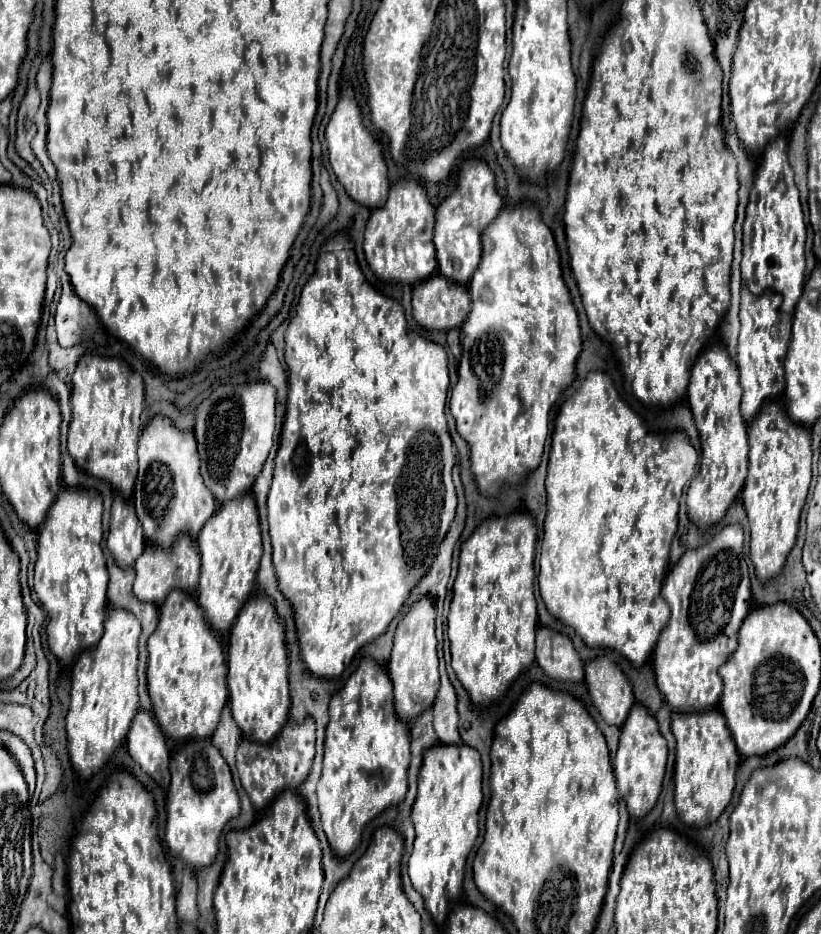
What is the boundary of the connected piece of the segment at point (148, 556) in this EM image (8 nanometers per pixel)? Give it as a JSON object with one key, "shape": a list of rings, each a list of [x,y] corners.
{"shape":[[[187,535],[179,537],[175,541],[173,549],[169,549],[169,551],[147,545],[147,549],[137,559],[137,565],[135,565],[135,571],[137,571],[135,585],[133,585],[135,597],[139,601],[161,605],[173,589],[187,589],[187,593],[193,593],[197,589],[197,581],[199,581],[199,571],[201,571],[199,567],[201,567],[201,563],[199,563],[197,543],[193,543]]]}

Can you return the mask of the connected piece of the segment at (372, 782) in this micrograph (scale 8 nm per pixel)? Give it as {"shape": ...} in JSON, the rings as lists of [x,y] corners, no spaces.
{"shape":[[[365,657],[361,665],[355,669],[355,673],[351,673],[343,689],[333,695],[329,703],[329,713],[331,713],[331,721],[327,725],[325,759],[323,759],[323,773],[317,785],[317,797],[319,797],[321,825],[333,853],[339,857],[347,857],[361,845],[361,835],[365,825],[381,811],[405,799],[407,769],[409,769],[409,731],[401,721],[397,721],[393,707],[393,683],[389,681],[387,671],[369,657]]]}

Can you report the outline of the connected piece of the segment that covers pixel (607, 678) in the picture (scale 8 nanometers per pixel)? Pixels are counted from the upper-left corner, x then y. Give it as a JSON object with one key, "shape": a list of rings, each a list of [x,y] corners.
{"shape":[[[605,659],[589,661],[585,667],[585,683],[603,721],[621,727],[635,703],[635,697],[619,667]]]}

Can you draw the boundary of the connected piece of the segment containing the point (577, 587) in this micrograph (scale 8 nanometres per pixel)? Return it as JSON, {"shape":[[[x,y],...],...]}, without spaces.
{"shape":[[[591,371],[587,379],[583,381],[581,389],[567,399],[567,403],[561,405],[561,411],[555,419],[555,431],[553,431],[553,443],[549,451],[549,471],[547,471],[547,519],[545,519],[545,535],[541,541],[541,559],[539,559],[539,591],[547,605],[547,611],[559,619],[561,623],[575,629],[575,633],[583,639],[587,647],[605,647],[619,651],[625,659],[633,663],[633,667],[643,667],[653,653],[653,647],[659,641],[661,631],[669,623],[669,605],[661,597],[661,585],[667,575],[669,567],[669,547],[673,541],[673,535],[677,531],[677,511],[679,511],[679,499],[683,493],[685,483],[695,471],[697,465],[697,451],[693,445],[687,443],[683,433],[669,433],[669,435],[657,435],[647,429],[647,425],[619,399],[619,393],[615,391],[615,385],[611,377],[603,371]]]}

